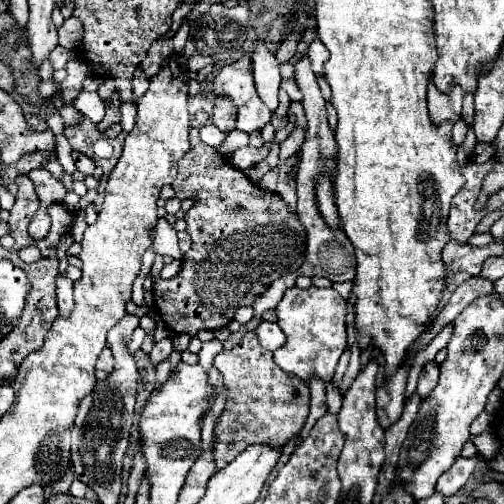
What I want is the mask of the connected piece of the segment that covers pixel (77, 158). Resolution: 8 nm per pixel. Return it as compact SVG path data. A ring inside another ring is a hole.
M72 151L72 158L75 162L76 169L82 171L85 176L94 173L94 167L96 167L96 165L92 163L92 159L88 159L86 155L82 155L82 153L78 153L78 151Z

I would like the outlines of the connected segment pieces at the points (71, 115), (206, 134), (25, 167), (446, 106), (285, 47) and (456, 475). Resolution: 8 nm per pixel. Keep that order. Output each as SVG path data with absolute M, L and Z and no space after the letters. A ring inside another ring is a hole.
M64 101L62 109L60 109L60 115L62 115L62 121L64 121L66 127L72 127L72 125L78 125L78 123L84 121L84 113L74 107L74 101L72 103Z
M204 125L204 127L200 129L200 139L202 139L206 145L212 145L212 147L220 145L220 143L224 141L224 137L226 137L226 133L218 131L218 127L214 127L214 125Z
M52 149L52 151L26 153L26 155L22 155L22 157L18 159L16 169L18 169L20 175L28 175L28 173L34 171L34 169L44 169L44 165L46 165L48 161L52 161L52 159L58 159L58 155L56 155L54 149Z
M428 81L428 111L434 123L442 121L458 121L462 113L462 87L450 87L448 93L438 91L438 87Z
M292 31L284 41L282 41L282 45L280 45L280 51L276 53L276 59L278 59L278 63L286 63L286 61L292 61L294 59L294 55L296 55L296 47L298 47L298 43L302 41L302 33L296 33L296 31Z
M476 453L476 455L470 457L470 459L458 457L458 463L454 463L454 467L450 467L450 471L446 471L446 475L442 475L442 477L438 479L438 483L436 483L436 493L440 493L440 495L446 497L446 499L452 497L454 493L458 493L458 491L466 485L470 473L476 469L476 465L480 463L480 459L482 459L480 453Z

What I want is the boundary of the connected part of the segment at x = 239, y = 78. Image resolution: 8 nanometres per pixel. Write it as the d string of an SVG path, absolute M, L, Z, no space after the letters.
M250 55L240 57L232 65L226 65L216 73L212 83L212 95L216 99L226 97L236 105L238 109L236 129L240 131L248 133L254 129L262 129L272 117L272 111L256 93Z

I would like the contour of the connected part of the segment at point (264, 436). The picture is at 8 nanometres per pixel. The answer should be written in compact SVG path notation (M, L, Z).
M246 333L242 343L238 343L234 349L223 350L214 359L214 367L222 373L224 385L226 385L226 407L218 417L218 423L214 427L214 463L216 469L224 469L242 449L248 445L272 445L272 447L282 447L290 439L294 439L306 417L308 417L308 407L310 407L310 389L308 385L293 375L286 375L282 369L276 367L272 353L268 349L262 349L256 341L254 333Z

